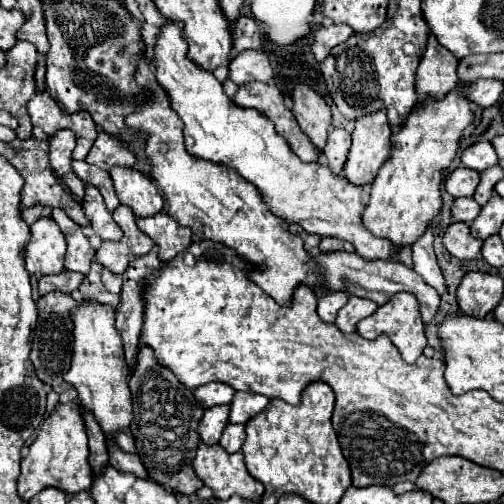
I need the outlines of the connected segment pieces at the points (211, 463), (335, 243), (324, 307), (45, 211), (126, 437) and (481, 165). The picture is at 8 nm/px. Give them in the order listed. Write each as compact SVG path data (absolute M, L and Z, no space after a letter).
M200 443L192 465L196 475L214 491L218 499L240 495L242 499L260 501L264 493L262 483L246 471L242 453L228 453L220 445Z
M324 237L322 241L320 241L320 247L318 247L320 251L348 251L348 253L352 253L354 251L354 247L348 243L348 241L340 241L340 239L334 239L334 237Z
M326 291L318 297L318 315L326 323L334 323L336 313L346 305L348 293L346 291Z
M28 207L28 209L22 211L22 219L24 219L26 225L32 225L40 217L50 217L50 213L52 213L52 207Z
M128 431L128 433L118 433L118 435L116 435L116 443L118 443L120 449L124 449L124 451L128 451L128 453L136 453L134 437L132 437L130 431Z
M478 141L462 153L462 163L464 167L482 173L484 169L498 165L498 155L490 141Z

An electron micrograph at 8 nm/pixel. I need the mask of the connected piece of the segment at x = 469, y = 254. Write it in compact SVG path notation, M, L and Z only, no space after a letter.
M452 223L446 229L444 245L448 253L456 259L474 259L482 249L482 241L472 237L470 227L466 223Z

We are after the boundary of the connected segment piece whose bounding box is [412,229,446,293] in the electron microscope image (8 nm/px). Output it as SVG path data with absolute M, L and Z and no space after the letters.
M428 229L414 245L412 245L412 253L414 253L414 271L428 283L432 285L438 293L446 291L446 281L444 275L436 263L436 255L432 251L432 231Z

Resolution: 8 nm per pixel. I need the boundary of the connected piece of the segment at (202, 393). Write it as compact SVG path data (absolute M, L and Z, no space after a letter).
M212 381L212 383L200 385L194 393L196 393L196 401L204 403L204 407L208 409L208 407L214 407L214 405L230 405L236 391L226 383Z

